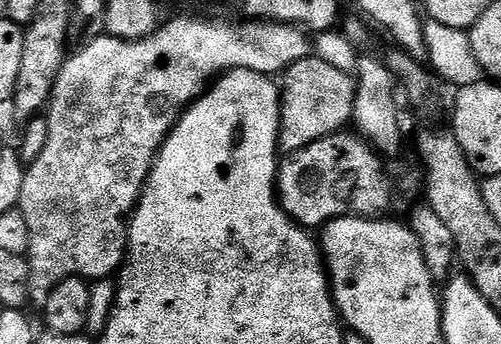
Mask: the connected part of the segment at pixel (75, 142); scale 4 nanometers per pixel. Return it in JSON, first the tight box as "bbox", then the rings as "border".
{"bbox":[17,19,312,288],"border":[[[170,19],[167,23],[165,20],[157,31],[144,35],[141,39],[117,39],[115,35],[104,33],[99,39],[92,41],[92,45],[78,47],[75,55],[73,52],[67,58],[56,77],[54,91],[50,94],[48,110],[44,115],[48,125],[48,141],[40,157],[36,157],[36,161],[26,168],[24,189],[20,192],[17,206],[17,210],[24,213],[24,221],[28,221],[30,234],[28,262],[30,267],[38,267],[38,275],[42,275],[42,279],[38,279],[38,287],[57,288],[65,279],[71,277],[81,277],[87,281],[104,279],[113,276],[123,266],[126,257],[128,220],[133,215],[134,208],[138,206],[138,198],[142,196],[142,190],[146,188],[146,178],[150,175],[152,165],[158,160],[158,151],[170,136],[170,130],[176,126],[183,111],[206,90],[211,80],[227,71],[233,71],[235,67],[248,67],[261,71],[264,75],[273,76],[274,71],[285,72],[287,67],[311,54],[312,39],[303,28],[292,23],[254,22],[258,23],[246,23],[243,27],[237,27],[234,23],[217,23],[214,19]]]}

